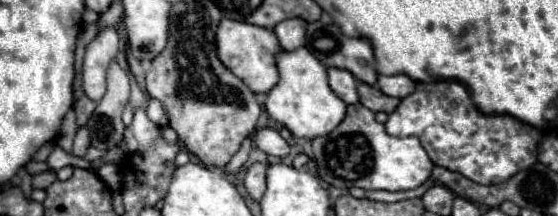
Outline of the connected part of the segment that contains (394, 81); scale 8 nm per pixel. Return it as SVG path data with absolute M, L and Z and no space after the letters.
M395 74L395 76L379 76L377 80L379 88L383 94L395 96L395 98L405 98L415 92L415 82L405 76L405 74Z

